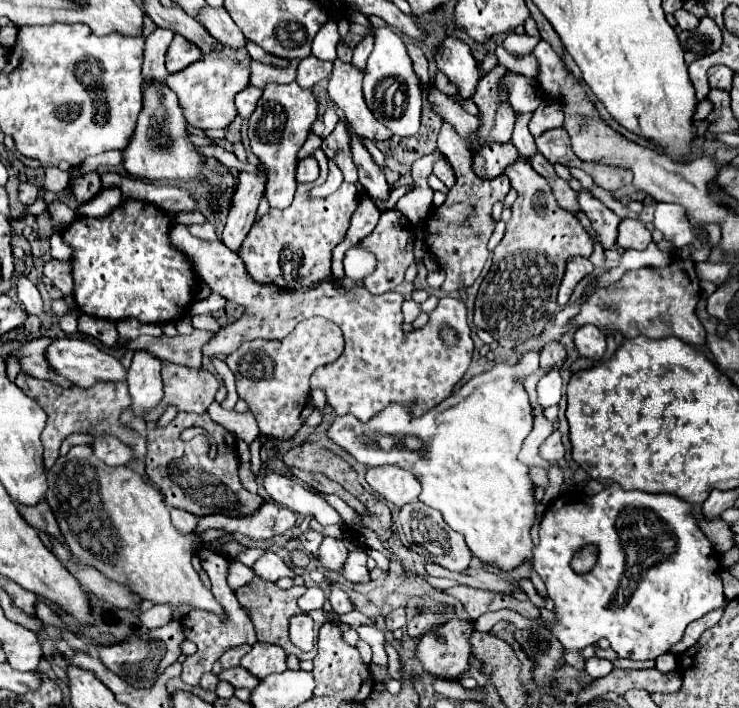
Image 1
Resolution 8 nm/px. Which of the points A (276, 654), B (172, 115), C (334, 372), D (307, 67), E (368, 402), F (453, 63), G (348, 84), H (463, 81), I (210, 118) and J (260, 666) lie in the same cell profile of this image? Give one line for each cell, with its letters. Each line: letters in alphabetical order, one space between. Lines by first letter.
A J
B
C E
D
F H
G
I

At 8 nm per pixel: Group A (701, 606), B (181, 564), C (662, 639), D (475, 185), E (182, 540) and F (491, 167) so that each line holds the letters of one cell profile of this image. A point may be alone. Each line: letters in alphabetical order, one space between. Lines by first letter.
A C
B E
D
F

